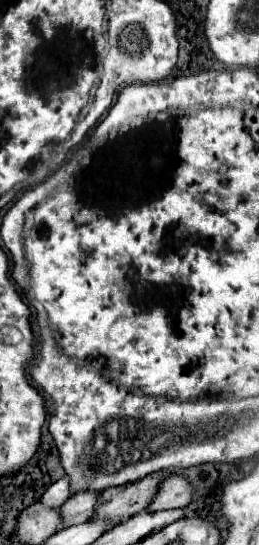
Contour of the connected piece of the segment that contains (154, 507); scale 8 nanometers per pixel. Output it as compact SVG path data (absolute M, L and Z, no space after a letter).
M168 474L160 486L158 492L154 494L152 502L148 504L148 512L158 512L158 510L172 510L172 508L184 508L194 496L194 488L190 482L182 476Z

